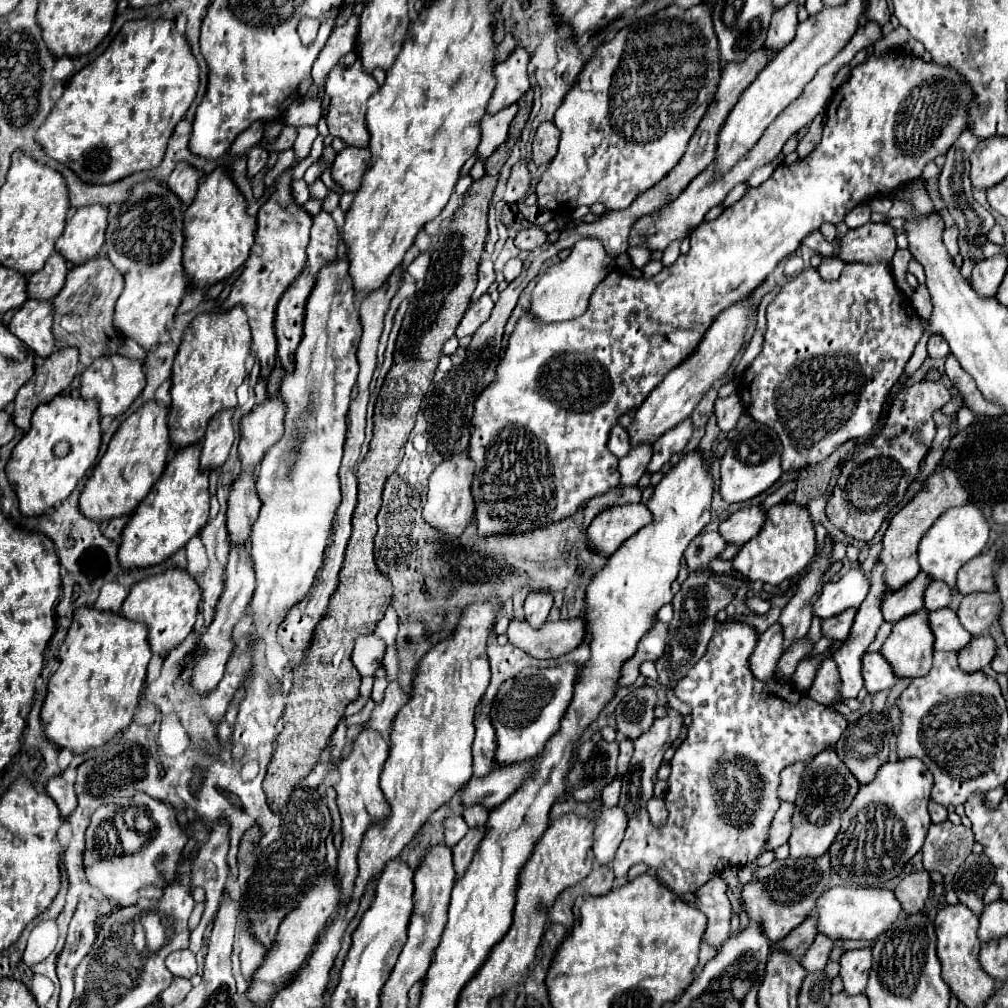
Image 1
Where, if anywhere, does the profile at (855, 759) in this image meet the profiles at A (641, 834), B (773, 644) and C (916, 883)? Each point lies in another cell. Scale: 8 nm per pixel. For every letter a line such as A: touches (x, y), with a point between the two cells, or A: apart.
A: touches (841, 734)
B: apart
C: apart

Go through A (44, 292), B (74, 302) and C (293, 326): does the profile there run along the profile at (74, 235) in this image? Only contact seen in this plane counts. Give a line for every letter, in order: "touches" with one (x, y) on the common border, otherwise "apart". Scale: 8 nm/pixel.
A: touches (63, 258)
B: touches (86, 261)
C: apart

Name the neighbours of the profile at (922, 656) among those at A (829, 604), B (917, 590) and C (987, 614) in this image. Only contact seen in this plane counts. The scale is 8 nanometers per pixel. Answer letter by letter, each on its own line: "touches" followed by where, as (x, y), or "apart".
A: apart
B: touches (907, 616)
C: apart

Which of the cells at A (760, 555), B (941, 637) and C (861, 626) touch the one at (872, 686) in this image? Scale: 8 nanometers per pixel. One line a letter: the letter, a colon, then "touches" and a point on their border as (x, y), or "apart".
A: apart
B: apart
C: touches (860, 669)

